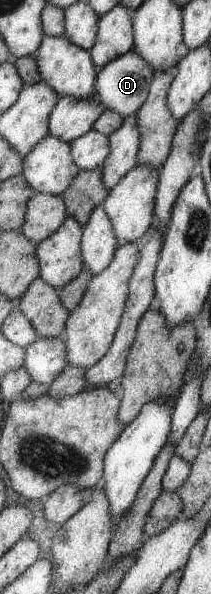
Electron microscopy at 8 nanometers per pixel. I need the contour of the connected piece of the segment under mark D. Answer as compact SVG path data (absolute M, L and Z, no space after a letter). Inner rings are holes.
M131 51L98 73L97 100L107 109L117 111L124 118L138 114L147 102L154 83L154 68L137 51Z

